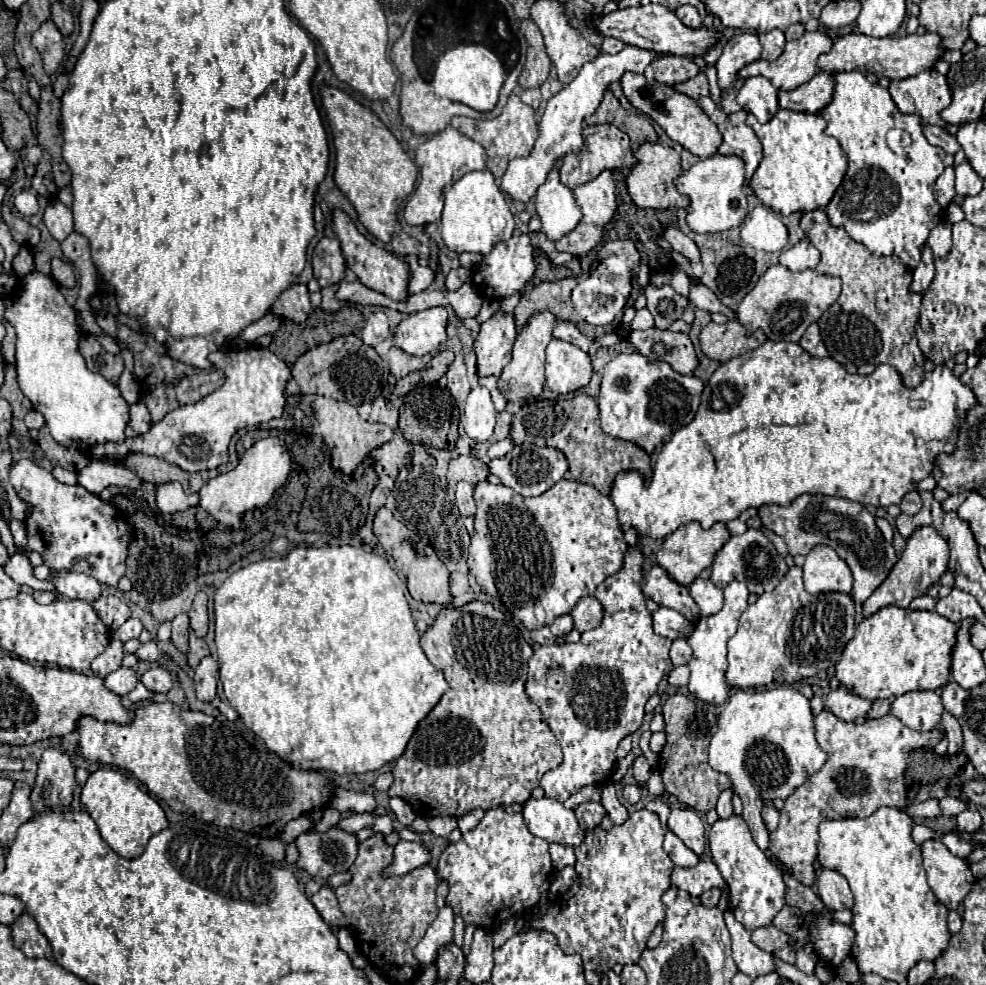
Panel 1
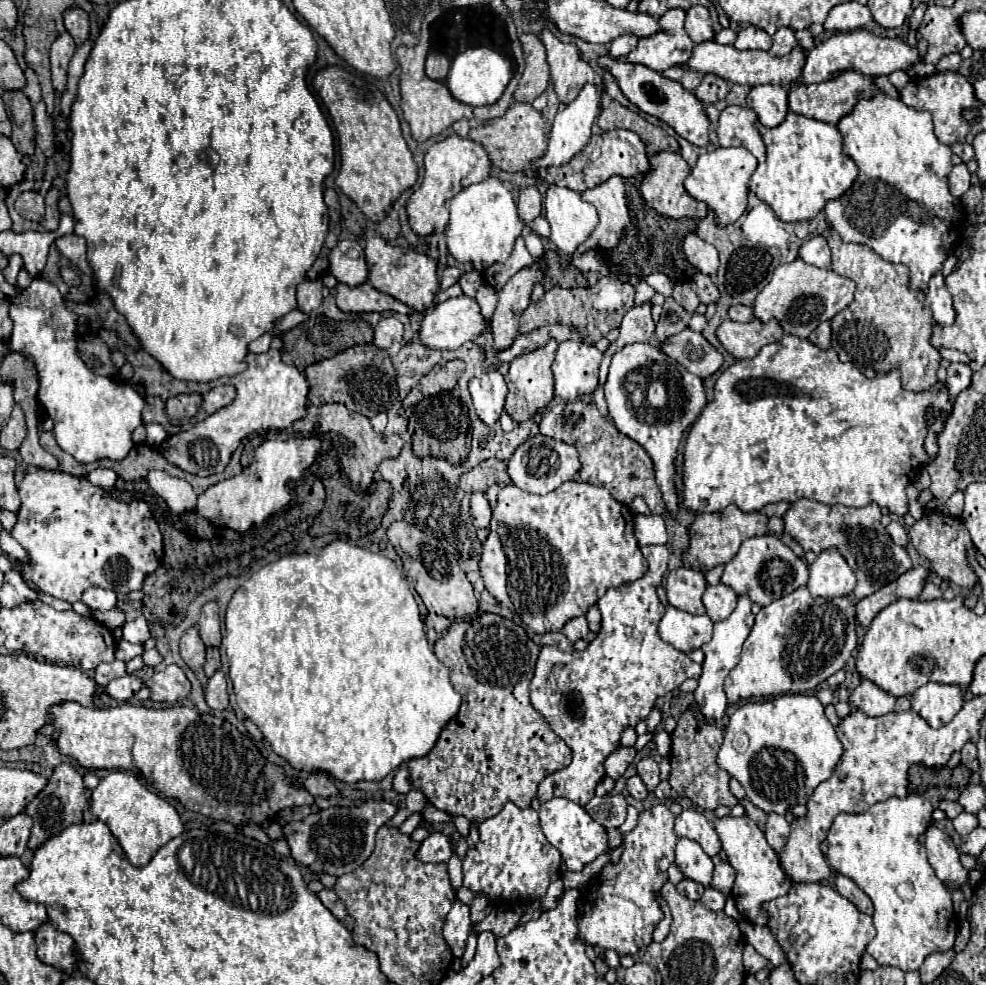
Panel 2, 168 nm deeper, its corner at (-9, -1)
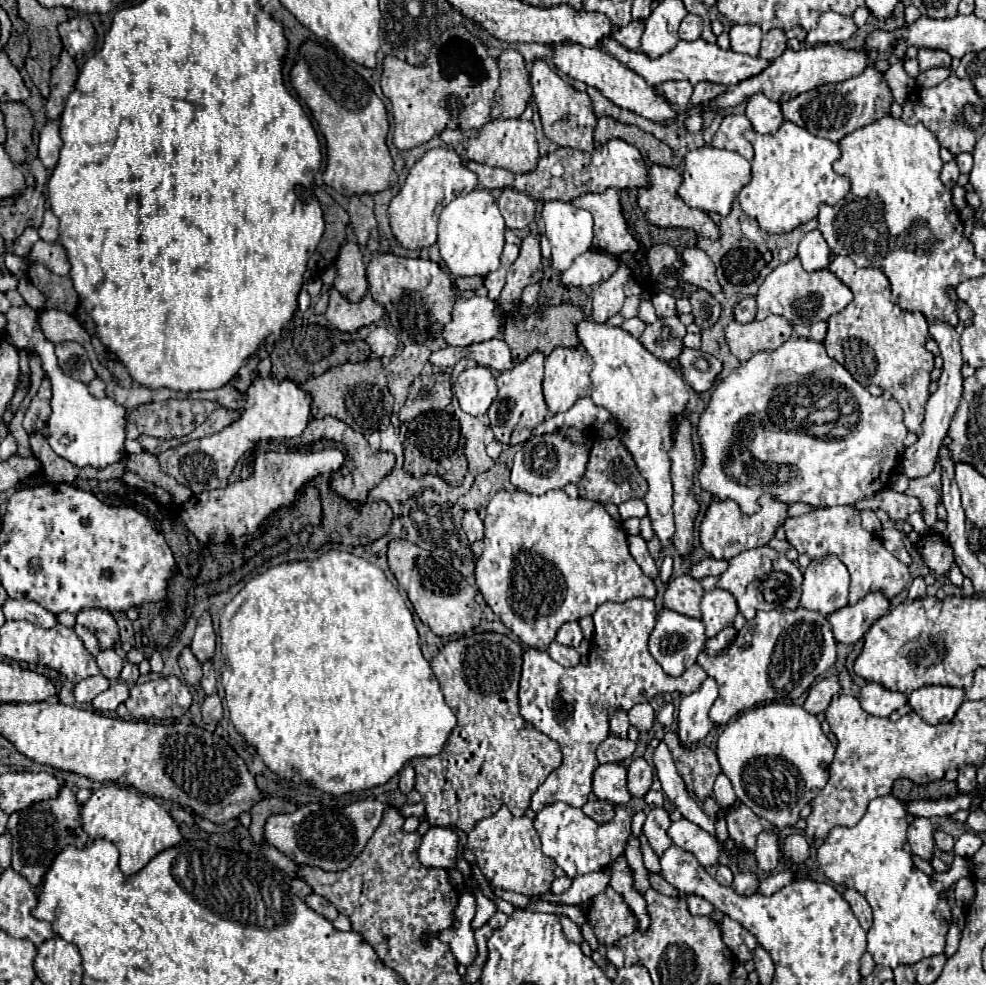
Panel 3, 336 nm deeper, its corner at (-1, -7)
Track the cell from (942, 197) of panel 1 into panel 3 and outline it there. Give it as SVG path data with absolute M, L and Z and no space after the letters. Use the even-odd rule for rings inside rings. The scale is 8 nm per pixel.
M955 161L945 163L945 165L943 165L943 171L941 171L941 181L943 181L943 185L945 185L949 191L957 185L957 177L959 177L959 167L957 167L957 163L955 163Z

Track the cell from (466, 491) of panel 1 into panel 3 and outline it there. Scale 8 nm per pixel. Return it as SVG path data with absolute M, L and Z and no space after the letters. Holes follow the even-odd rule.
M465 511L463 529L465 529L465 535L467 535L469 541L483 539L483 521L479 519L477 511Z

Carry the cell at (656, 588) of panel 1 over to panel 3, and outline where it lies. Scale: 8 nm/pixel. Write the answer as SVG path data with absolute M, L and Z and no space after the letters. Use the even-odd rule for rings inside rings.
M681 575L681 577L673 577L667 583L667 591L665 591L665 607L671 611L677 611L681 615L687 617L701 617L699 611L699 601L703 597L703 587L697 579L693 579L691 575Z

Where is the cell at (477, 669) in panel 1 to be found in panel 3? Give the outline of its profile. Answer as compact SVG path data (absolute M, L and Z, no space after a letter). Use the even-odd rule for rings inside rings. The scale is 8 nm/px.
M475 633L475 635L471 635L471 637L461 637L461 639L449 641L449 643L445 643L445 647L431 659L431 669L433 669L433 673L435 673L437 679L439 679L441 691L443 691L443 695L445 695L445 701L447 701L447 705L453 709L453 713L457 715L457 727L451 731L451 735L449 735L449 739L447 739L447 743L445 743L445 747L443 747L443 751L441 751L439 755L427 757L427 759L421 759L421 761L411 761L411 765L413 765L413 769L415 769L415 789L417 789L417 791L421 793L421 797L423 797L425 813L427 813L429 825L433 825L433 827L457 827L457 829L469 833L469 831L475 827L477 821L481 821L481 819L485 819L485 817L497 813L497 809L499 809L501 805L507 805L509 811L511 811L513 815L525 815L525 811L527 811L527 807L529 807L531 795L533 795L533 793L537 791L537 787L549 777L549 773L555 771L555 769L561 765L563 755L561 755L559 745L557 745L553 739L549 739L547 735L543 735L541 731L537 731L537 729L535 729L531 723L527 723L527 721L521 717L521 713L519 713L519 697L517 697L517 691L519 691L519 679L521 679L521 663L523 663L523 647L521 647L517 641L513 641L513 639L509 639L507 635L501 635L501 633Z

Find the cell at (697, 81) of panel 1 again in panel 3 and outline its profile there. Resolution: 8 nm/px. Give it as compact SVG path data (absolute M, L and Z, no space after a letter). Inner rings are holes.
M701 81L701 83L695 85L695 91L693 91L693 95L691 95L691 103L693 103L693 105L709 103L709 101L713 101L717 95L721 95L721 93L725 93L725 91L727 91L725 85Z

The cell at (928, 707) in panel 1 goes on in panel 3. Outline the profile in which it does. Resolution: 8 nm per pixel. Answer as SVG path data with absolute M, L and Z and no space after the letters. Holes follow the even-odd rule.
M927 685L913 691L907 697L909 699L907 703L917 715L921 715L921 719L925 719L925 723L937 725L937 723L947 723L953 719L955 711L963 703L963 697L965 697L963 689Z

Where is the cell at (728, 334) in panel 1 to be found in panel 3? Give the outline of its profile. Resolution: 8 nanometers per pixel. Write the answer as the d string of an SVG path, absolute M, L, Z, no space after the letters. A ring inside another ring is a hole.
M769 315L763 321L751 321L745 325L731 321L725 327L725 341L729 345L729 351L739 361L747 361L757 351L777 349L791 335L793 329L781 315Z

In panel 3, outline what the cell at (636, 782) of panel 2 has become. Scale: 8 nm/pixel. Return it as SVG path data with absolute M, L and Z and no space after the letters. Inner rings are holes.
M617 763L599 765L593 775L593 793L597 799L613 805L627 805L631 799L627 791L627 769Z

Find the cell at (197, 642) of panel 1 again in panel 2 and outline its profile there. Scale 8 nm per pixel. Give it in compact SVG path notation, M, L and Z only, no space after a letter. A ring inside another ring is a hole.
M207 649L207 661L203 665L203 671L207 677L213 677L213 673L219 669L221 661L219 661L219 649Z

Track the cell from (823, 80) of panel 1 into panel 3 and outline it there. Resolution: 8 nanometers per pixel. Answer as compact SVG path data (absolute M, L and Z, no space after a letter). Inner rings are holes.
M867 67L861 75L851 77L843 83L821 85L817 89L801 93L795 99L785 101L781 109L787 121L793 121L795 125L807 129L817 137L825 137L831 139L833 143L839 143L839 139L843 139L847 133L865 127L879 117L889 115L891 101L893 95L883 79L883 73L879 73L875 67ZM875 99L877 99L877 111L875 111Z

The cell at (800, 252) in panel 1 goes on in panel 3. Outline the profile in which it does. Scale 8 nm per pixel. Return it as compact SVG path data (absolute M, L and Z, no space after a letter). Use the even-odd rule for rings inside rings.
M819 229L807 233L803 237L803 241L799 243L799 259L803 263L803 269L805 271L819 271L819 269L825 269L829 265L829 247L821 235Z

